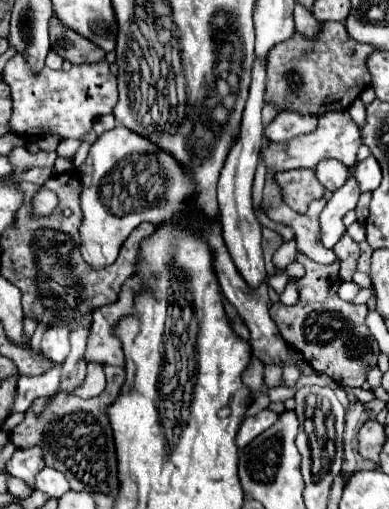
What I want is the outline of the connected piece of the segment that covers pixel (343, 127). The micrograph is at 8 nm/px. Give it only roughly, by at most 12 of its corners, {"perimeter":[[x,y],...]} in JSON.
{"perimeter":[[345,111],[319,115],[311,135],[269,143],[267,169],[357,163],[361,129]]}

